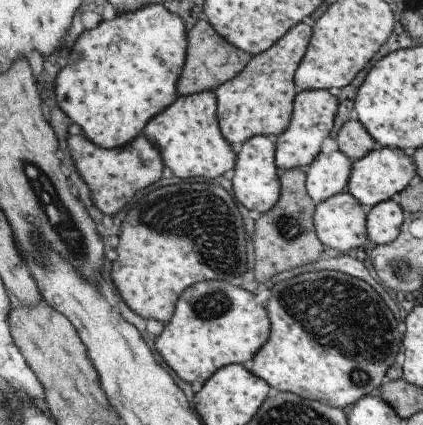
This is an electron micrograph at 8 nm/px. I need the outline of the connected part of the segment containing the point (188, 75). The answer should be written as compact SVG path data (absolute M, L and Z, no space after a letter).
M205 18L199 20L187 32L187 55L183 73L177 82L178 96L193 95L202 91L216 90L223 83L231 81L251 61L252 56L246 51L231 45L226 39L213 29L211 23Z

